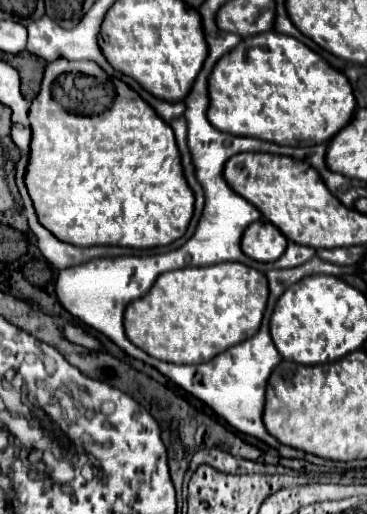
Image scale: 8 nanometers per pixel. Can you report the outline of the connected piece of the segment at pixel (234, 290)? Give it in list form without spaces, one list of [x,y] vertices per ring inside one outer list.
[[[240,262],[182,268],[160,274],[144,298],[128,304],[124,328],[132,344],[158,360],[202,364],[230,346],[252,338],[262,324],[266,300],[266,276]]]

